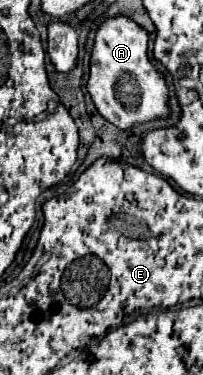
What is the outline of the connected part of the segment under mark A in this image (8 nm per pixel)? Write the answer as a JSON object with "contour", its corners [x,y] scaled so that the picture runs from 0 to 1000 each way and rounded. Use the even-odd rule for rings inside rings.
{"contour":[[[532,48],[483,75],[443,155],[433,245],[473,293],[591,347],[650,347],[660,336],[818,320],[837,309],[808,197],[749,171],[749,160],[729,160],[729,91],[650,48]]]}

